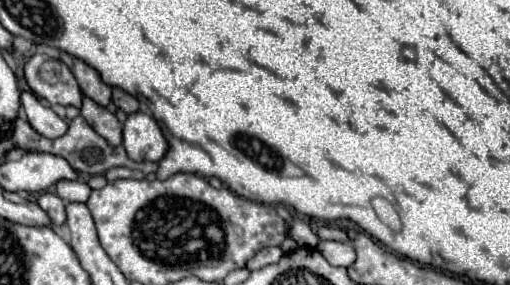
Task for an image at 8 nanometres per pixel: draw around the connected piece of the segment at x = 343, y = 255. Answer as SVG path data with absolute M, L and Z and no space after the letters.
M321 241L317 249L323 253L323 257L335 265L335 267L349 267L355 263L355 249L351 243L341 241Z

